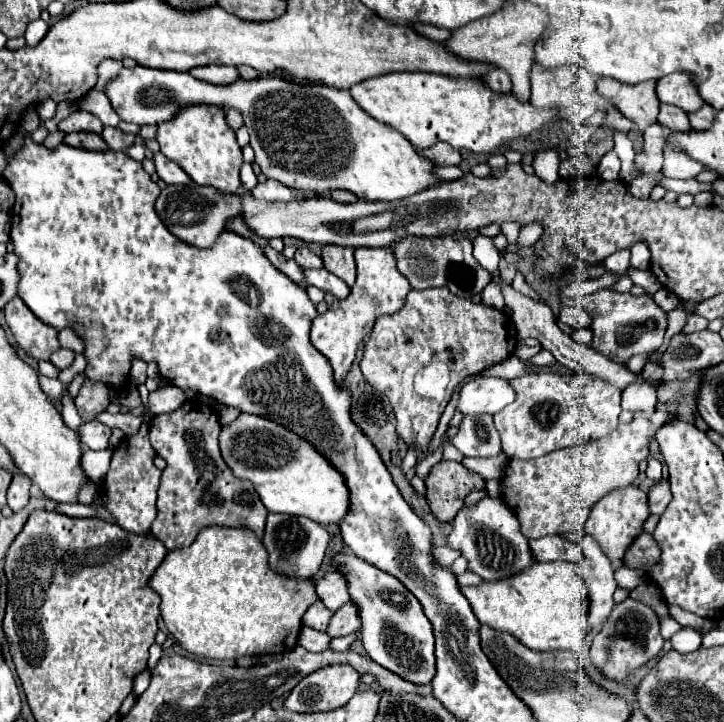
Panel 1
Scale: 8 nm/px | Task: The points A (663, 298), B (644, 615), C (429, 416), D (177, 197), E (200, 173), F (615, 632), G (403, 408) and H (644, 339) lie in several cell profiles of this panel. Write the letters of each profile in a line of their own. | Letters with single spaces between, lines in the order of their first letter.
A
B F
C G
D
E
H

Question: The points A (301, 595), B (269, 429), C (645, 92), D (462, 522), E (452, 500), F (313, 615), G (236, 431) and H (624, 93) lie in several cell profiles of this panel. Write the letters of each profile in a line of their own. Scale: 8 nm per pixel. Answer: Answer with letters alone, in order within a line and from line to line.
A
B G
C H
D
E
F

